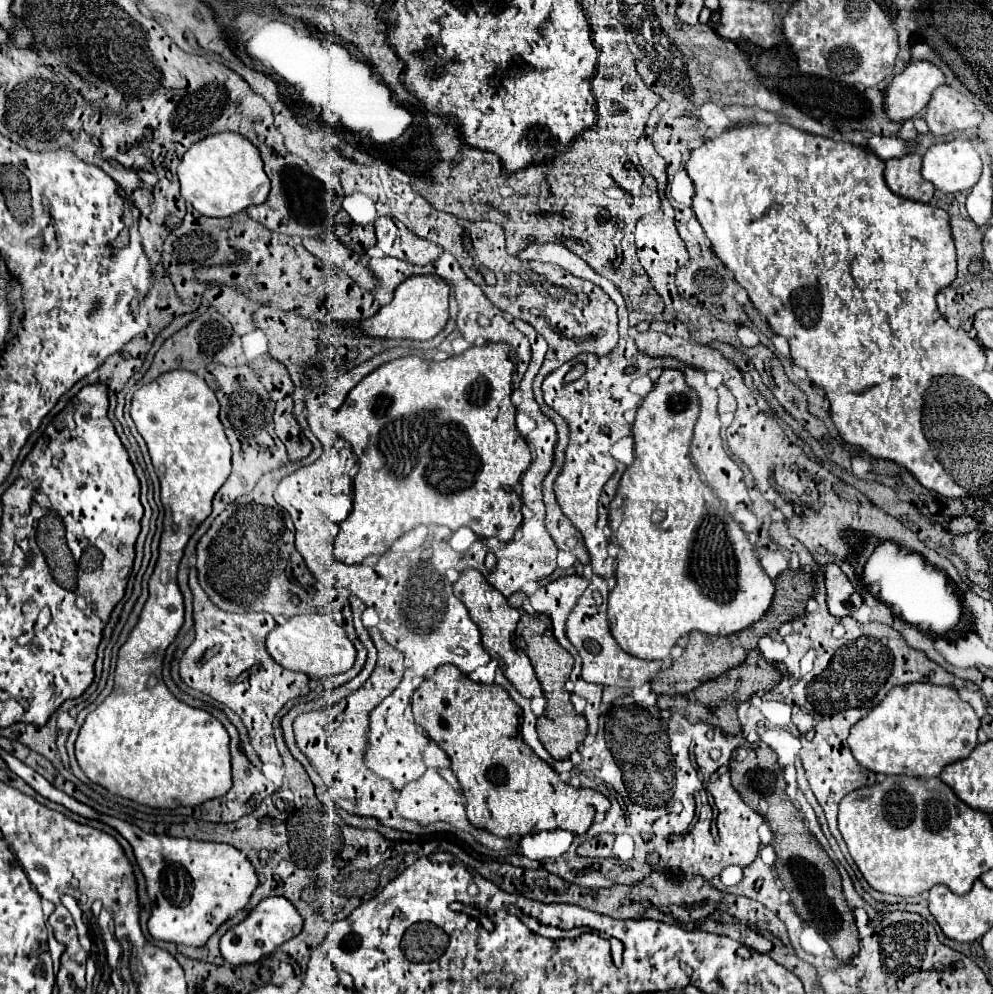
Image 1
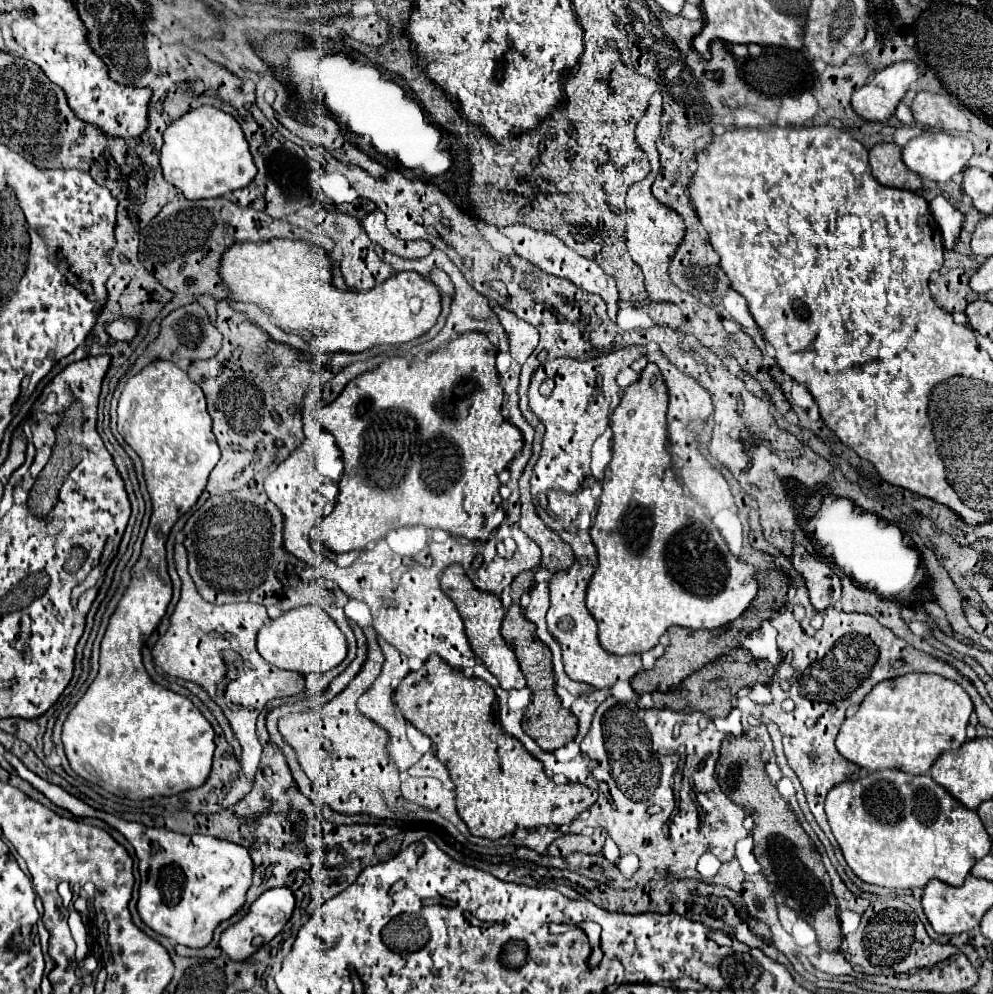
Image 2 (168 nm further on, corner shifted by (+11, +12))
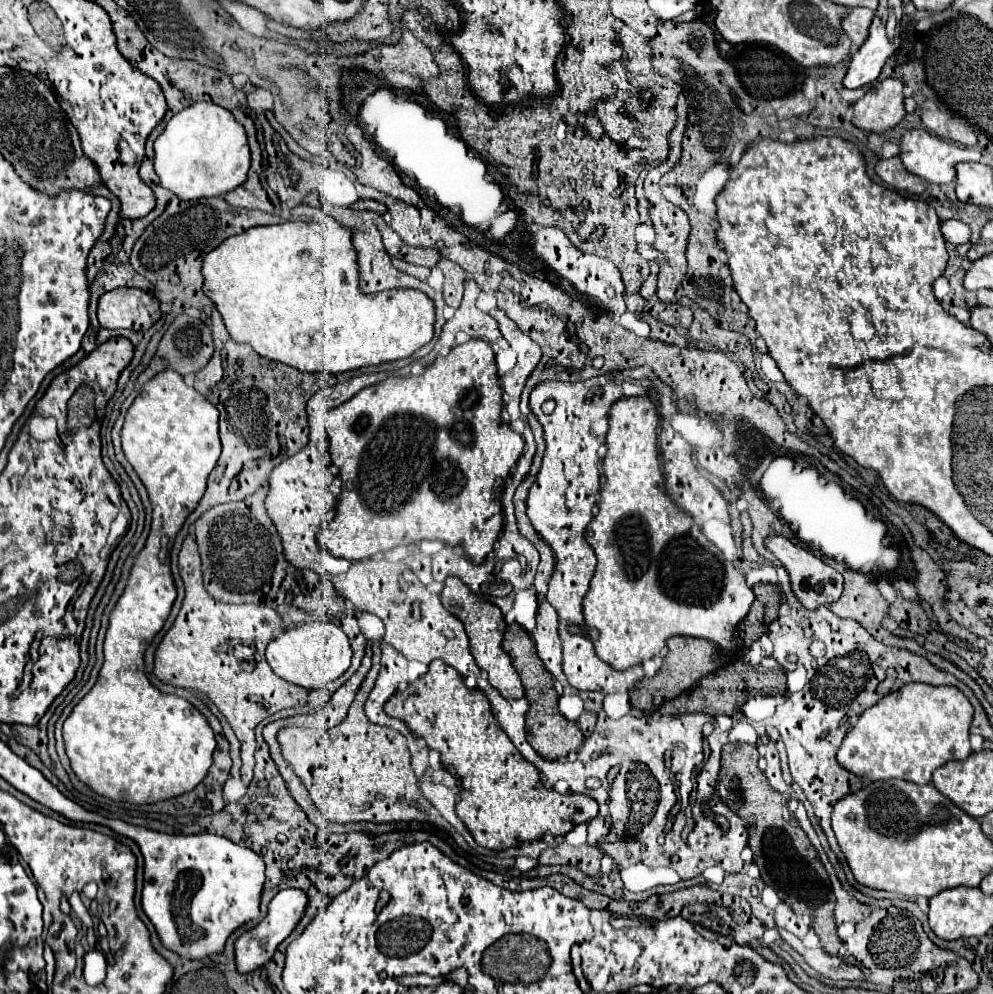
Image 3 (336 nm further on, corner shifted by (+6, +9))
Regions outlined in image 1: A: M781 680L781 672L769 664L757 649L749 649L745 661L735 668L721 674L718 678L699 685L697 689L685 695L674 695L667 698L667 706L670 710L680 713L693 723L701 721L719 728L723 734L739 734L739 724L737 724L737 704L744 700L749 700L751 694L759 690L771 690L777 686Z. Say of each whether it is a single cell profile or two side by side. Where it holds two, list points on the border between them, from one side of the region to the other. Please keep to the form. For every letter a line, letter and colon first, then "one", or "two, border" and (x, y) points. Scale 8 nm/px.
A: one

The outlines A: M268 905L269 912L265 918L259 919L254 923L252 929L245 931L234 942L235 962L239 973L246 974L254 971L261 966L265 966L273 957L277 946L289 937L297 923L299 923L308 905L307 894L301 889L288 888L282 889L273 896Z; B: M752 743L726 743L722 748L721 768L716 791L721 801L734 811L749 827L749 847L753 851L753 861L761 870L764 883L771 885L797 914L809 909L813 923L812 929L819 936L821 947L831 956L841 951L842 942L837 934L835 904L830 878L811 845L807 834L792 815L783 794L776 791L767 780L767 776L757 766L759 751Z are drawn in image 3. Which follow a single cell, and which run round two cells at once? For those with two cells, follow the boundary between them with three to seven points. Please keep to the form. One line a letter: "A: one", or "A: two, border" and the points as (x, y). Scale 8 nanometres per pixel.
A: one
B: one

